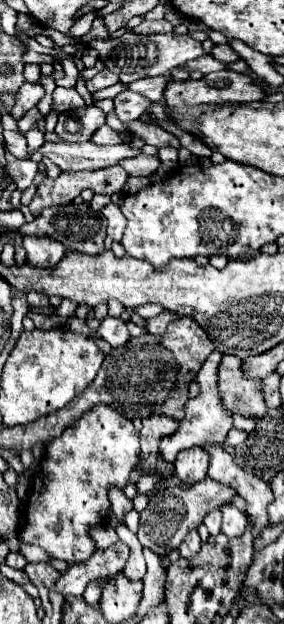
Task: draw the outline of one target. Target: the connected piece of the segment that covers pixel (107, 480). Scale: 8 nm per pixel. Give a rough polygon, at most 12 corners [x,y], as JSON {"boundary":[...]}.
{"boundary":[[93,406],[47,444],[21,540],[67,564],[97,550],[139,434]]}

